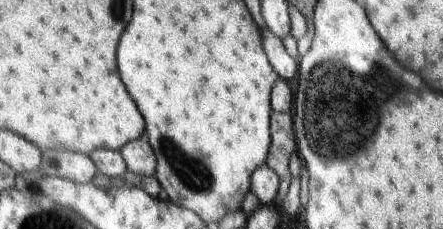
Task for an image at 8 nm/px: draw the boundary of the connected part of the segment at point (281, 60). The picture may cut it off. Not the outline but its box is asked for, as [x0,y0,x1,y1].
[260,27,299,80]

